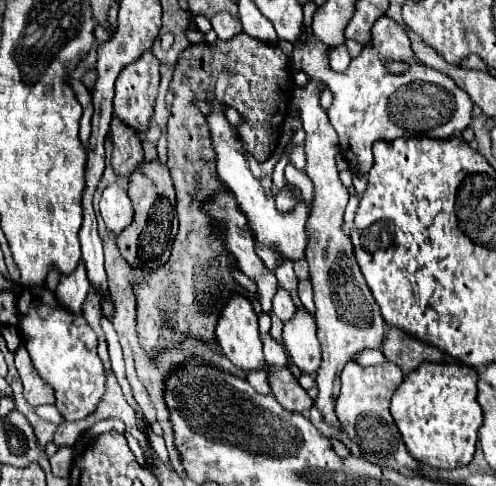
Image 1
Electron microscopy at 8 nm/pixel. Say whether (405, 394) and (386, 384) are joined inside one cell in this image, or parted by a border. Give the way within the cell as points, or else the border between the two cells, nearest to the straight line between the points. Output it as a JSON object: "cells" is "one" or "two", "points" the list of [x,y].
{"cells":"two","points":[[404,375],[402,384],[395,390],[391,398],[390,411],[409,454],[421,464]]}

